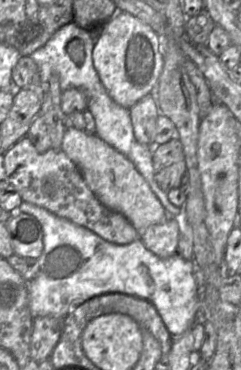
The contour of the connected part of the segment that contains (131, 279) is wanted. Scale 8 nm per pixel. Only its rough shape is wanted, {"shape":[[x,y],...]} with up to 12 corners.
{"shape":[[28,202],[43,231],[33,318],[88,299],[152,303],[173,337],[199,320],[199,273],[140,238],[110,243]]}

